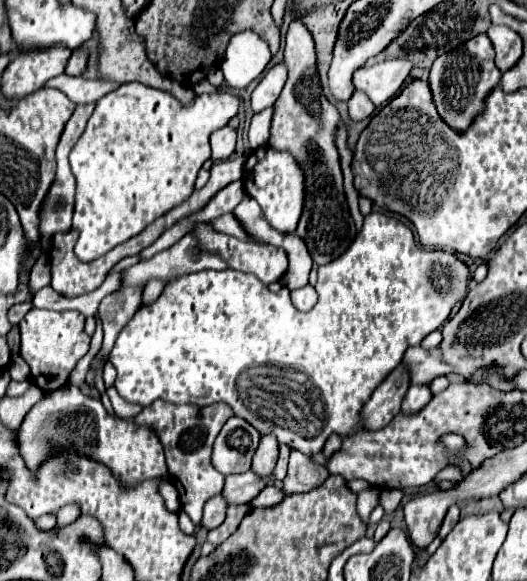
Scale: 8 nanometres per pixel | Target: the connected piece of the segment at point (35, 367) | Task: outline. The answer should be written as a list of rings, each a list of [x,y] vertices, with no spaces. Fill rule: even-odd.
[[[32,309],[22,321],[20,321],[20,333],[22,333],[22,345],[20,345],[20,357],[30,365],[31,376],[38,381],[39,375],[44,375],[44,387],[48,378],[52,383],[60,385],[60,388],[69,381],[74,365],[88,353],[90,349],[90,337],[84,331],[84,315],[78,311],[52,311]],[[44,341],[44,349],[40,353],[40,343]]]

